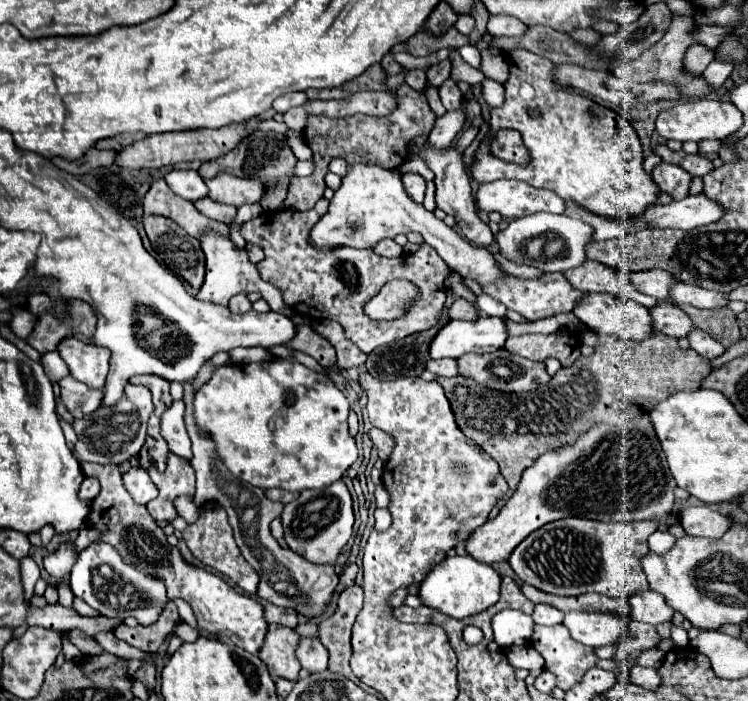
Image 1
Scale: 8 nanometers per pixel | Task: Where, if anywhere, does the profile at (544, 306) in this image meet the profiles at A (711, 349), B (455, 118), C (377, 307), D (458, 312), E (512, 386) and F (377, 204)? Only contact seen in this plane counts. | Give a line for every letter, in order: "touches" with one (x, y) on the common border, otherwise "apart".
A: apart
B: apart
C: apart
D: apart
E: apart
F: touches (495, 282)

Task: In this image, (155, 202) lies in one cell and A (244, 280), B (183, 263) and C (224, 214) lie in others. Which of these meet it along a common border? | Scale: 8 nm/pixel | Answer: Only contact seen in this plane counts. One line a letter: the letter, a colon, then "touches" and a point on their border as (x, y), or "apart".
A: touches (215, 233)
B: touches (175, 223)
C: touches (209, 217)

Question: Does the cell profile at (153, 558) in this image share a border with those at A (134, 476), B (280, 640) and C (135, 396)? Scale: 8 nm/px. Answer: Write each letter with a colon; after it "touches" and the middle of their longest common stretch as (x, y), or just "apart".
A: touches (129, 492)
B: touches (264, 640)
C: touches (98, 463)

